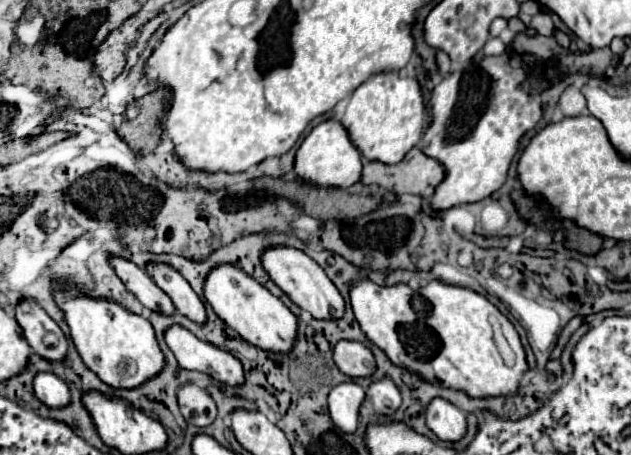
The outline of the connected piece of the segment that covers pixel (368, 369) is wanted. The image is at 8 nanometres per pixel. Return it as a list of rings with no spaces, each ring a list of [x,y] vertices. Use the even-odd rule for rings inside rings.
[[[338,342],[334,348],[334,362],[340,372],[350,378],[366,378],[376,372],[374,354],[362,342]]]

